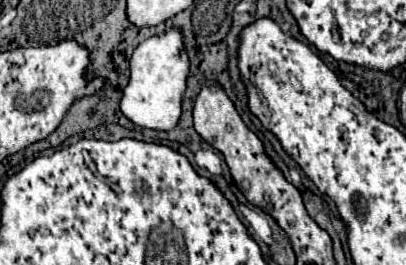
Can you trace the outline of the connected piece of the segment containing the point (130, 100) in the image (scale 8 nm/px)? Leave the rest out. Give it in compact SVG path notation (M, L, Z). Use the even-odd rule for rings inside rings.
M178 28L166 30L162 36L150 36L134 50L130 58L130 82L122 94L122 114L134 124L152 130L172 130L180 118L182 94L190 72L190 60L184 48L184 38Z

